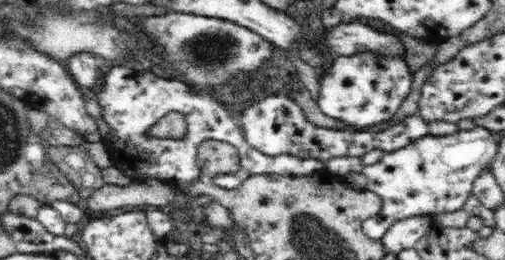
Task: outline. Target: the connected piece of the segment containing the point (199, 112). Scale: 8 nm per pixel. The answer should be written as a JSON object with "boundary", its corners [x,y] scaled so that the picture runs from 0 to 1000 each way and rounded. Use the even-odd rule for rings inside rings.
{"boundary":[[[220,258],[212,281],[208,281],[208,296],[204,296],[204,312],[200,312],[196,335],[188,342],[188,381],[192,381],[192,396],[200,404],[200,435],[204,438],[202,454],[212,469],[212,481],[216,481],[216,527],[212,527],[212,538],[208,542],[210,573],[214,577],[216,600],[220,608],[220,627],[224,638],[232,642],[236,658],[244,658],[248,673],[255,673],[259,681],[261,696],[283,696],[283,692],[319,692],[321,700],[327,700],[335,708],[335,719],[347,719],[349,727],[362,727],[366,735],[366,719],[374,719],[374,758],[382,758],[382,750],[376,750],[376,712],[382,700],[388,700],[396,685],[396,658],[394,638],[390,638],[390,608],[392,608],[392,569],[394,558],[408,538],[414,535],[426,535],[428,542],[442,542],[448,550],[453,550],[455,558],[461,558],[469,573],[469,585],[473,585],[473,608],[475,608],[475,631],[477,642],[473,646],[473,658],[467,658],[463,669],[446,669],[446,673],[432,673],[426,677],[420,692],[422,708],[450,727],[465,727],[467,719],[473,719],[477,704],[481,704],[485,692],[491,692],[497,677],[507,673],[521,673],[521,669],[549,669],[554,677],[580,677],[580,681],[592,681],[592,677],[604,677],[620,665],[622,658],[636,654],[638,646],[646,642],[646,623],[632,619],[630,612],[596,612],[588,604],[576,604],[576,600],[552,600],[552,604],[529,604],[521,588],[515,588],[509,581],[509,573],[503,573],[497,565],[497,558],[491,558],[491,546],[485,538],[483,527],[483,504],[479,500],[477,477],[471,469],[471,454],[457,446],[448,415],[438,408],[438,400],[430,396],[430,385],[414,358],[390,358],[390,350],[382,350],[378,335],[370,335],[366,319],[358,319],[358,312],[335,312],[335,304],[319,304],[319,296],[307,296],[303,281],[287,281],[287,273],[267,273],[267,265],[255,265],[255,258]],[[339,431],[350,431],[364,442],[366,454],[366,477],[370,477],[370,512],[366,512],[366,523],[362,531],[352,535],[315,535],[315,527],[299,527],[299,519],[291,519],[291,504],[295,504],[295,488],[303,488],[307,473],[311,473],[321,450],[327,450],[333,435]]]}

